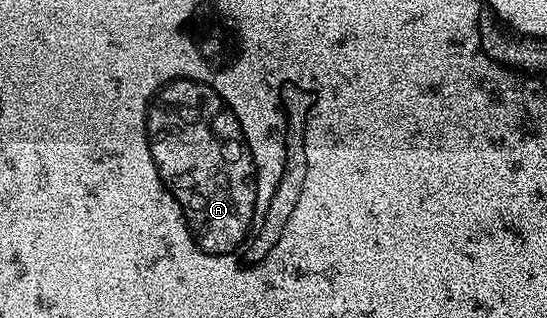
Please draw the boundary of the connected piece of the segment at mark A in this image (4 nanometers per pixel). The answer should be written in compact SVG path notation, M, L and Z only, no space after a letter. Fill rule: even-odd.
M176 78L173 89L175 89L175 110L179 115L165 115L163 131L152 129L147 140L159 178L166 184L167 191L177 200L177 204L181 204L195 243L205 253L215 258L235 258L235 254L239 254L239 250L243 250L243 246L251 242L251 234L255 234L255 218L259 218L259 158L255 158L255 146L251 146L251 138L247 138L247 130L243 130L243 118L239 118L239 110L235 110L235 102L231 102L231 94L223 94L219 86L209 88L204 82L195 82L192 78Z

